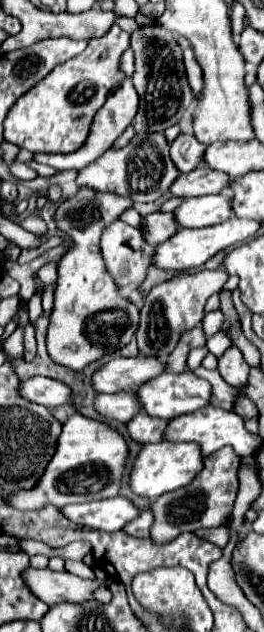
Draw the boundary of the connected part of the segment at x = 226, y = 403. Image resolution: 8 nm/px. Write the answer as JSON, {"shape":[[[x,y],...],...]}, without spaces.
{"shape":[[[199,368],[193,372],[197,378],[203,378],[211,384],[211,398],[209,398],[209,406],[215,406],[215,408],[223,408],[223,410],[233,410],[235,406],[235,400],[237,400],[237,394],[239,390],[235,390],[233,386],[229,386],[217,370],[207,370],[207,368]]]}

